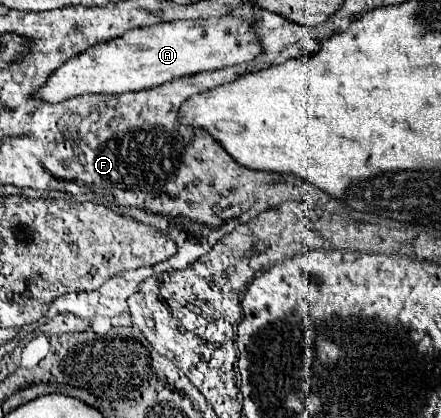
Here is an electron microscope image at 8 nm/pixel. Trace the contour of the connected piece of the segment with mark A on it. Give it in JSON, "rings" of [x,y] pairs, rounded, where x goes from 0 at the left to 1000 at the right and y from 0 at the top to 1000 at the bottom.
{"rings":[[[478,41],[315,65],[261,93],[220,103],[147,146],[75,222],[75,237],[125,251],[179,227],[274,227],[293,218],[324,218],[401,184],[442,179],[456,170],[488,170],[569,146],[587,122],[592,117],[578,98],[565,45]]]}

